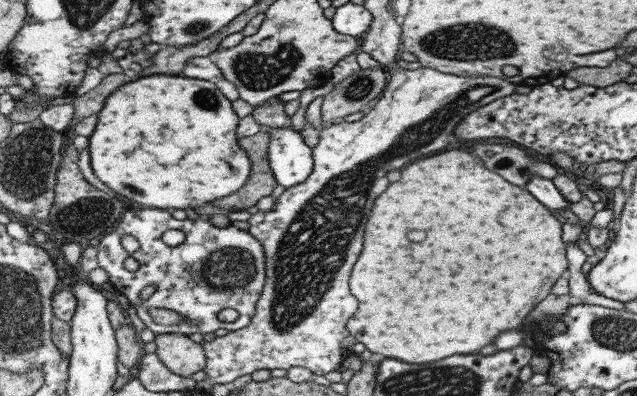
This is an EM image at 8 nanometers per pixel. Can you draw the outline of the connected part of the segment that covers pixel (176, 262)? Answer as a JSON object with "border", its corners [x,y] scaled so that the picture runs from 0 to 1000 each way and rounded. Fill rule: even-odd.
{"border":[[[248,528],[198,530],[190,540],[182,578],[151,616],[152,674],[166,684],[170,712],[198,750],[228,826],[242,843],[270,838],[295,848],[300,841],[333,841],[339,831],[363,838],[389,821],[399,795],[399,775],[414,720],[414,636],[400,598],[363,563],[339,576],[327,558],[270,553],[261,533]],[[264,578],[286,583],[289,609],[273,624],[254,614],[254,591]],[[192,593],[214,604],[217,629],[206,639],[196,634],[188,621]],[[198,649],[217,662],[212,684],[201,684],[192,672]],[[229,720],[239,720],[242,737],[231,755],[220,755],[218,740]],[[235,775],[275,785],[289,811],[273,821],[245,818],[232,793]],[[355,775],[374,788],[366,813],[356,816],[339,803]]]}

